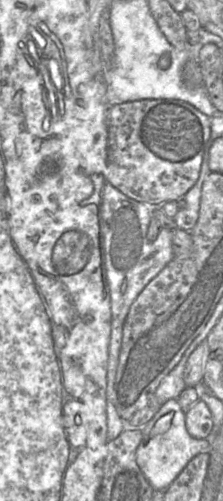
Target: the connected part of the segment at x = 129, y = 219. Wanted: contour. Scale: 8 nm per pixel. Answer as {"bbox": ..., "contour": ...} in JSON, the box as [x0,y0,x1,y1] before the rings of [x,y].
{"bbox":[99,181,175,440],"contour":[[[106,181],[101,193],[101,203],[99,207],[99,225],[101,235],[101,248],[104,254],[105,269],[107,281],[110,289],[111,299],[111,333],[108,347],[108,363],[107,363],[107,438],[113,440],[117,438],[130,425],[127,420],[122,419],[114,405],[114,382],[116,369],[119,362],[119,353],[122,344],[123,325],[129,312],[131,304],[146,287],[146,285],[159,274],[159,272],[175,257],[172,247],[172,231],[162,228],[157,237],[153,241],[146,238],[148,226],[152,219],[152,209],[157,207],[149,207],[144,203],[138,202],[119,191],[116,187]]]}

